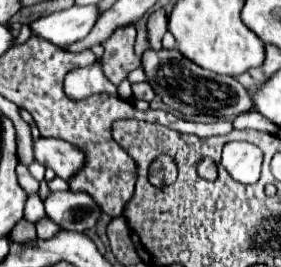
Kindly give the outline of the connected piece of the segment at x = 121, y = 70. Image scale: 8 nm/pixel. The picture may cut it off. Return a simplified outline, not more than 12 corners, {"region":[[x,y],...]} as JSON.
{"region":[[136,28],[114,30],[104,40],[102,68],[120,84],[140,66],[134,54]]}

